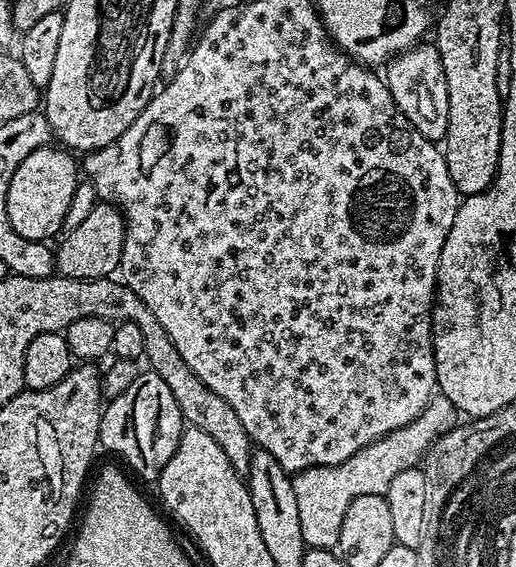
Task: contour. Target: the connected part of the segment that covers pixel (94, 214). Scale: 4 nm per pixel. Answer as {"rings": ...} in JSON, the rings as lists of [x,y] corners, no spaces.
{"rings":[[[98,201],[91,213],[78,218],[77,228],[62,241],[56,244],[56,270],[69,279],[108,279],[120,268],[125,240],[125,216],[120,206],[108,201]]]}

